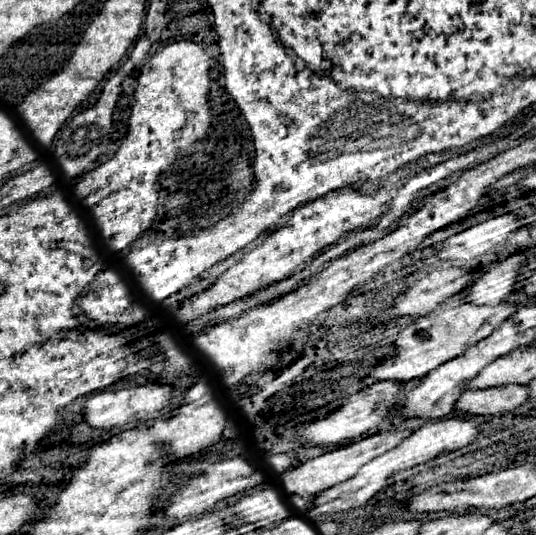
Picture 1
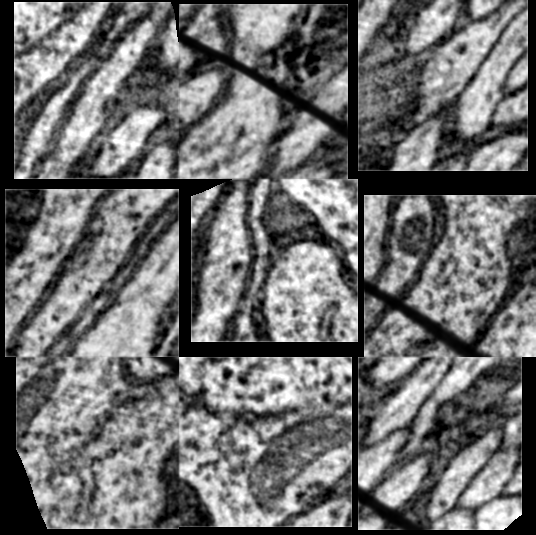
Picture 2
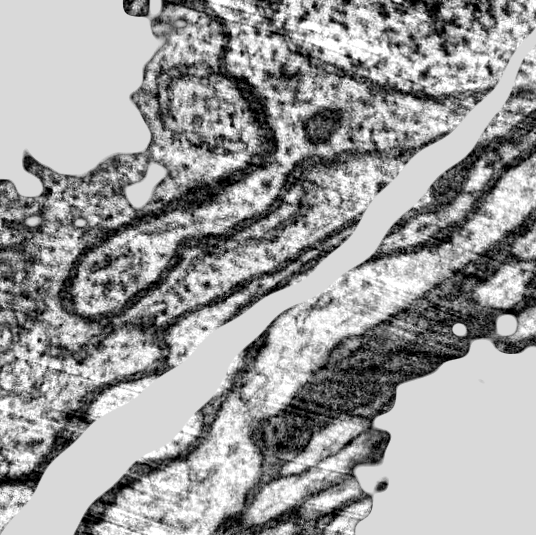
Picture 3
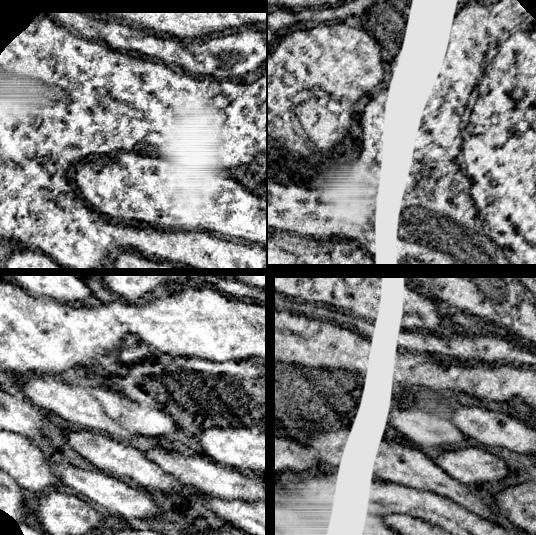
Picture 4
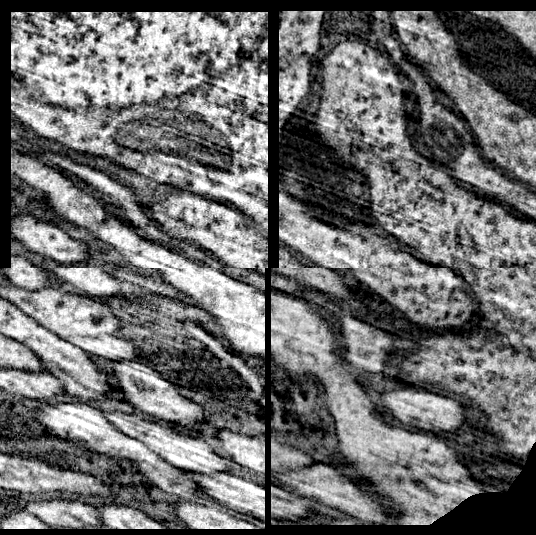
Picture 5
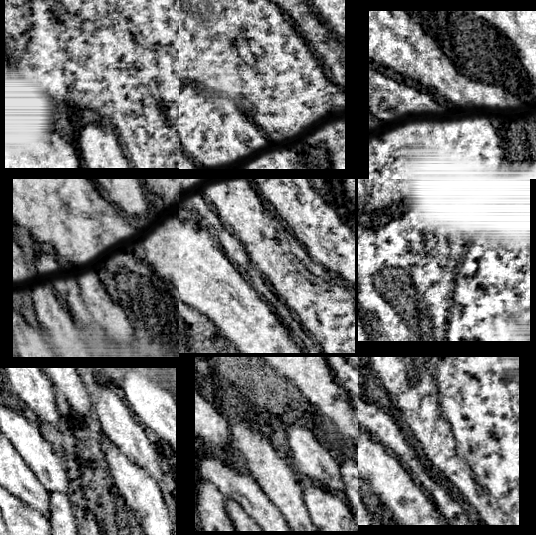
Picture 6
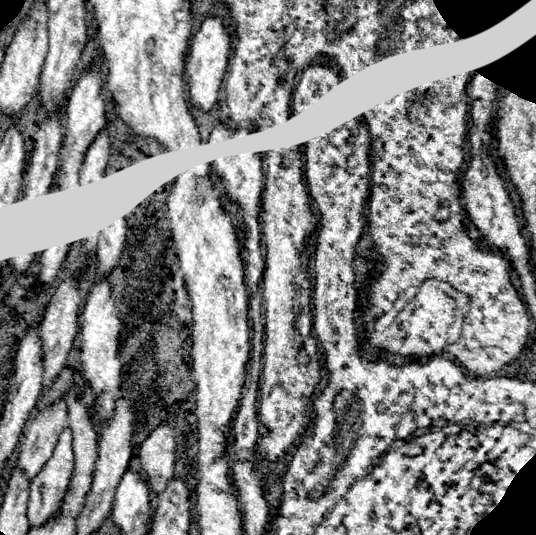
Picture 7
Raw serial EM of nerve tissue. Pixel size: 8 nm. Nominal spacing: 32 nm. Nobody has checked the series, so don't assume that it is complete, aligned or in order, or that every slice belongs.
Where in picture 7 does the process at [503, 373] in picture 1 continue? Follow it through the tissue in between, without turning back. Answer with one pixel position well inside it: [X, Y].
[46, 492]

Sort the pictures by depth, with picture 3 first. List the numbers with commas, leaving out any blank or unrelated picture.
3, 7, 6, 4, 2, 5, 1

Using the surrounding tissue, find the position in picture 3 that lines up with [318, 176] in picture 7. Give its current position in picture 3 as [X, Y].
[150, 273]

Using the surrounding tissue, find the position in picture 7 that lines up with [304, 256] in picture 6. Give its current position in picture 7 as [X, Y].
[306, 315]

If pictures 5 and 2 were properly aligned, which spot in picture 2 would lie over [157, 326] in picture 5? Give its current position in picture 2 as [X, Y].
[377, 107]

